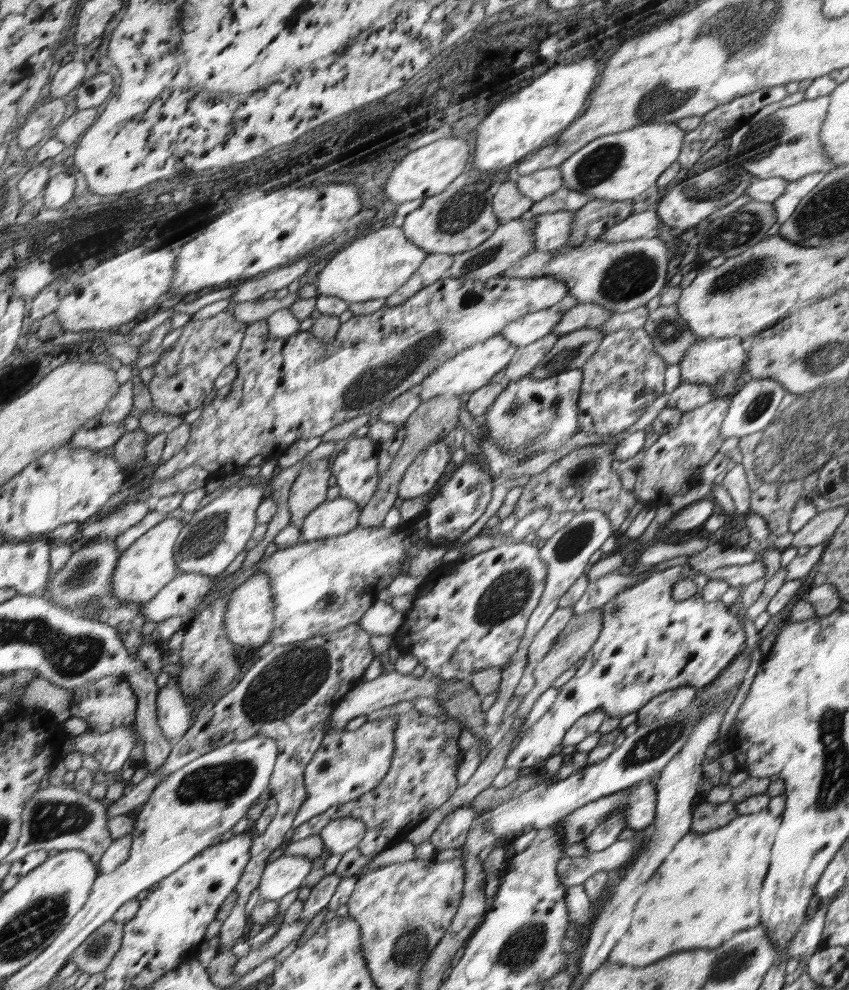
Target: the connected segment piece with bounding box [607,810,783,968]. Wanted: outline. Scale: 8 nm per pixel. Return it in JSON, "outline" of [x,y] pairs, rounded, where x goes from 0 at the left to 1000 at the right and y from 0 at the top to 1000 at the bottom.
{"outline":[[[905,818],[869,823],[857,832],[834,840],[810,840],[792,857],[763,890],[762,898],[744,920],[737,943],[723,955],[715,968],[717,973],[741,977],[762,977],[773,970],[782,970],[796,962],[815,958],[843,958],[872,940],[893,936],[898,931],[898,915],[893,913],[898,893],[903,887],[907,855],[912,855],[922,823],[913,825]]]}

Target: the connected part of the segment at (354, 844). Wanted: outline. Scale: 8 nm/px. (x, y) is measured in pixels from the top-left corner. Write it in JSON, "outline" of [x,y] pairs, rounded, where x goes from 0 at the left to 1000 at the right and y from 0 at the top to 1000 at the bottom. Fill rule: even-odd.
{"outline":[[[415,825],[388,829],[377,839],[383,858],[391,863],[402,863],[420,857],[431,842],[431,833]]]}

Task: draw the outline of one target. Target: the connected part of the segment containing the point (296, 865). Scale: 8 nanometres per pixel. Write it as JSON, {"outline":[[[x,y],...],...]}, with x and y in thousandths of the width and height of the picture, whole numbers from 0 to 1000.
{"outline":[[[338,865],[314,873],[305,889],[304,901],[307,910],[330,910],[332,905],[352,897],[357,887],[367,880],[367,871],[353,865]]]}

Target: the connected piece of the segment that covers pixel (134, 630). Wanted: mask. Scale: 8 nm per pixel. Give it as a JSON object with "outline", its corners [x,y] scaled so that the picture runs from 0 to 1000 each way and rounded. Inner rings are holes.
{"outline":[[[122,543],[107,546],[88,558],[73,576],[60,578],[60,587],[53,600],[66,610],[140,635],[155,663],[161,666],[163,657],[178,644],[167,639],[167,634],[174,627],[168,619],[168,609],[141,606],[135,599],[134,582],[145,564],[146,558],[139,556],[134,545]]]}

